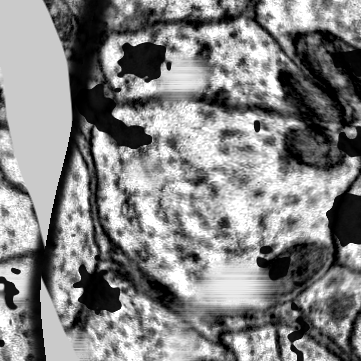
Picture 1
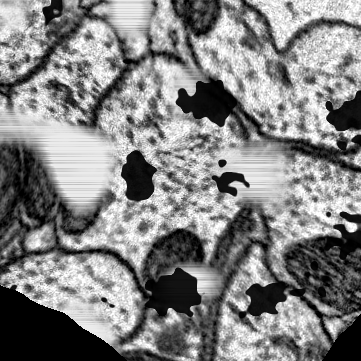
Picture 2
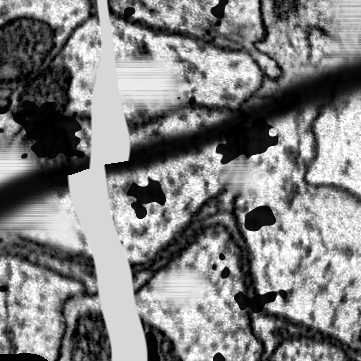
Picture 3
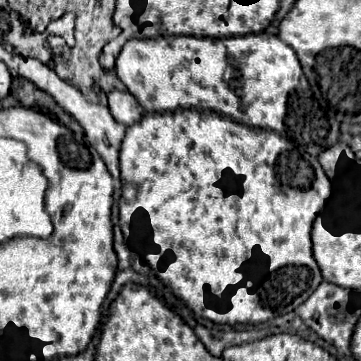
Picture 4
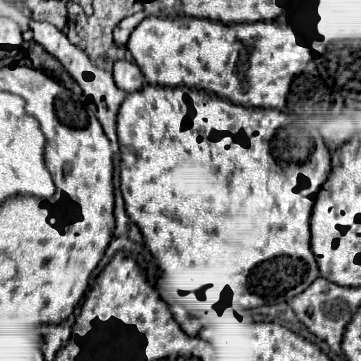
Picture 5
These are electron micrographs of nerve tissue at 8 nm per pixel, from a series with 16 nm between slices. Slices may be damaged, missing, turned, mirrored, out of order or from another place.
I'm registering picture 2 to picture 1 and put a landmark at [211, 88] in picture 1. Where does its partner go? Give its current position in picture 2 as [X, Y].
[83, 116]

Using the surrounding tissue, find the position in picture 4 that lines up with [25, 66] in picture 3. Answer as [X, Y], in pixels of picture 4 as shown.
[335, 95]

